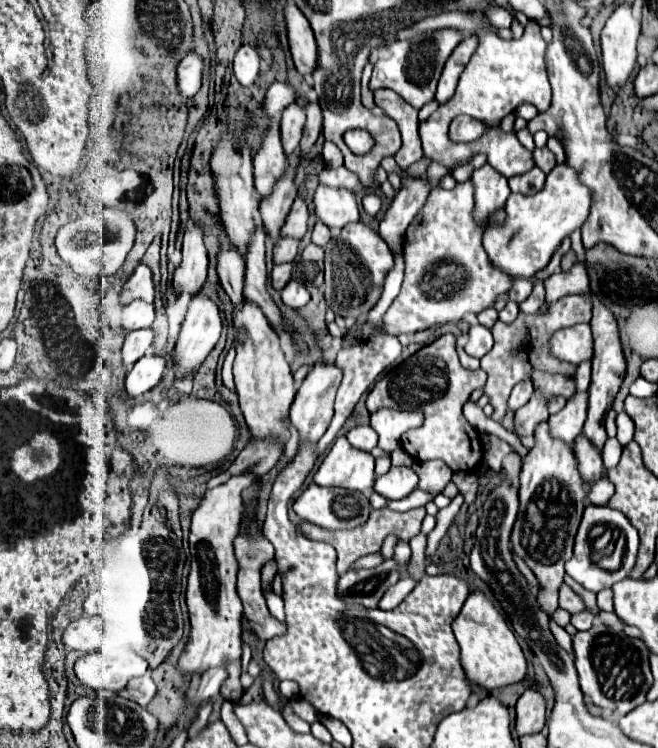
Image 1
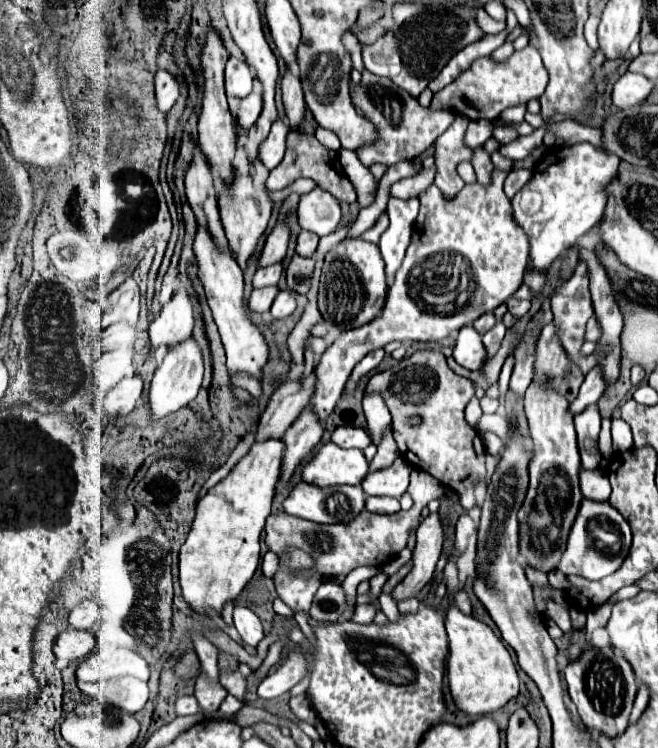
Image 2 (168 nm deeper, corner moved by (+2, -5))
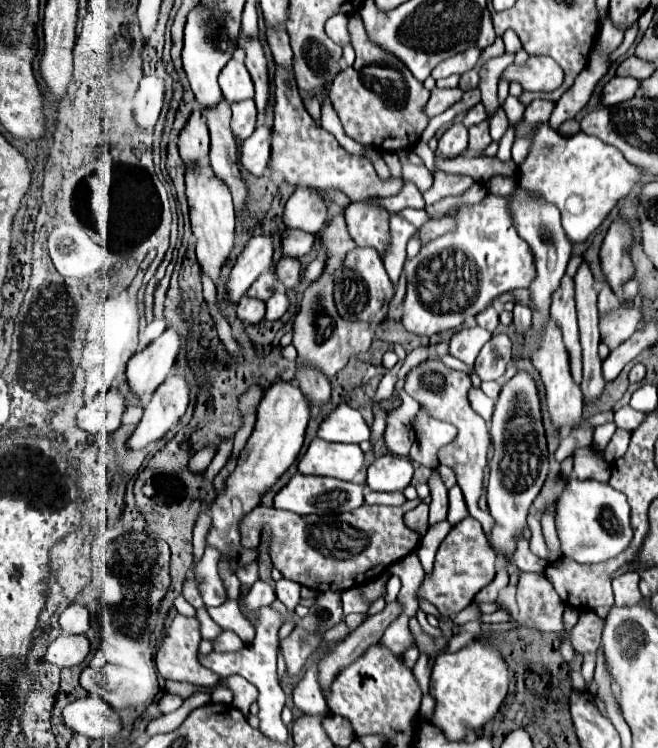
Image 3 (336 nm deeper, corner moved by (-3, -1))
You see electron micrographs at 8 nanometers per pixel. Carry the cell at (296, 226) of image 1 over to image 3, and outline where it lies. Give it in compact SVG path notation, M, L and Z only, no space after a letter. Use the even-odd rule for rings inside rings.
M259 235L253 237L245 251L239 255L227 283L227 293L231 301L239 301L245 289L251 287L251 283L263 273L273 267L273 239L271 235Z

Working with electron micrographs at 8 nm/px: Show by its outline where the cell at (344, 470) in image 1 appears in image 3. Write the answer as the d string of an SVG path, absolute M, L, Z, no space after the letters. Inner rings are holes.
M313 439L307 453L299 459L297 467L303 475L327 475L343 481L353 481L353 477L363 467L363 457L365 455L359 445Z

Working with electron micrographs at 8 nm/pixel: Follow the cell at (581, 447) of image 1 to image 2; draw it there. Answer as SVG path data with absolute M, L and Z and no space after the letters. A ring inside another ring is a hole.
M588 405L582 413L574 417L578 433L578 451L584 469L598 469L600 451L598 451L598 433L600 433L600 413L596 405Z

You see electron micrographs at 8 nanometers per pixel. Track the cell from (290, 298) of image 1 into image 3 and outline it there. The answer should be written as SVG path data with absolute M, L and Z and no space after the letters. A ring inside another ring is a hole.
M277 291L273 293L273 297L267 301L267 313L265 313L265 319L267 321L277 321L281 319L289 309L289 297L287 293L283 291Z

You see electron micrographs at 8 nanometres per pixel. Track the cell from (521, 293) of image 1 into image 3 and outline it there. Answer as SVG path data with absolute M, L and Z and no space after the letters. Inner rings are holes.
M515 303L513 315L515 315L513 317L513 323L515 323L517 331L519 333L525 333L529 329L529 325L531 325L531 309L525 307L525 305L521 305L521 303Z

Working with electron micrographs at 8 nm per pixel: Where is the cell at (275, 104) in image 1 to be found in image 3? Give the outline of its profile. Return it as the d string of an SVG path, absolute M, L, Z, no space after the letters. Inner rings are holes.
M245 99L239 103L231 103L233 119L231 119L231 129L239 139L249 137L255 131L255 121L257 121L257 109L253 99Z

